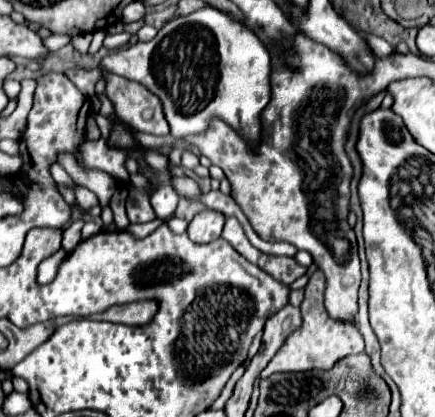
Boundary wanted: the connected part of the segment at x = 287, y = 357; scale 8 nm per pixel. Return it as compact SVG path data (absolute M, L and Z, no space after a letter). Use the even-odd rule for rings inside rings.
M315 271L309 277L309 283L305 287L305 297L301 303L301 317L303 323L297 331L293 331L287 341L283 343L283 347L277 351L277 355L271 359L271 363L261 371L261 379L277 373L277 371L311 371L311 369L331 369L339 359L353 355L353 353L361 353L365 349L363 345L363 337L357 329L357 325L349 325L349 323L341 323L341 321L333 321L325 307L323 307L323 291L325 291L325 275L321 271Z

